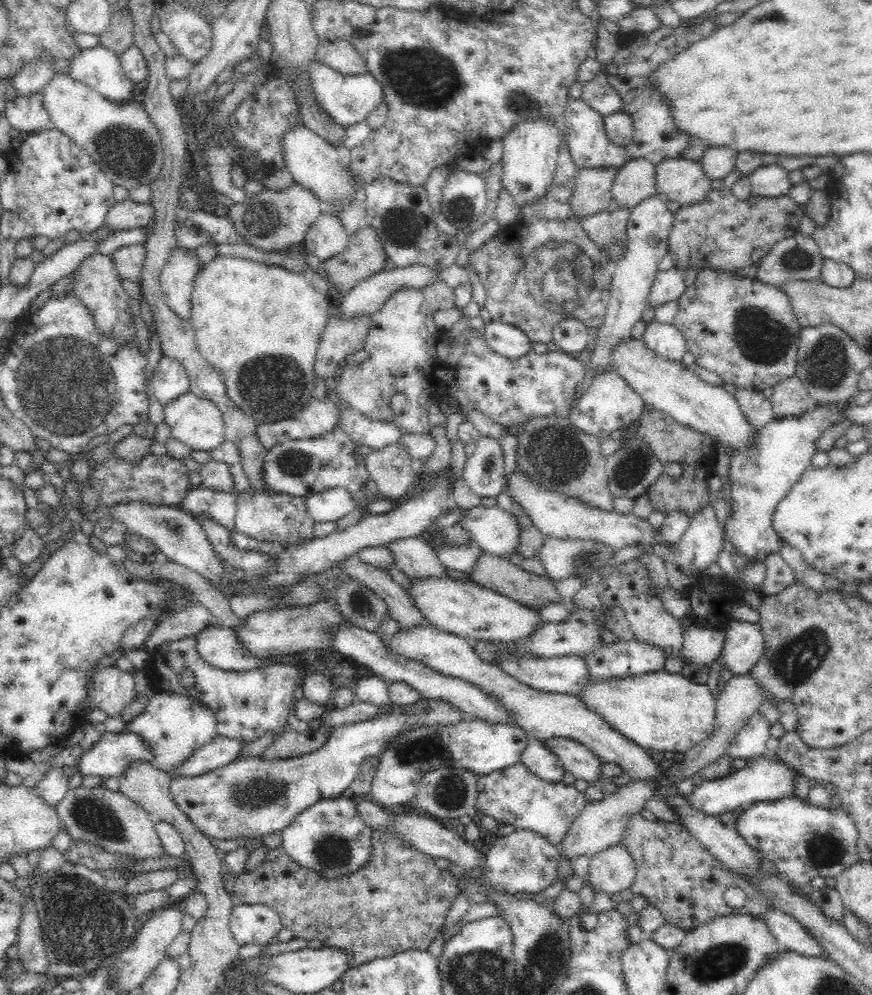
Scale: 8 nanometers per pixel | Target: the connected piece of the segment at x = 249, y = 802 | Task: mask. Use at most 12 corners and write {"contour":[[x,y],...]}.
{"contour":[[422,697],[334,727],[314,752],[174,777],[172,801],[218,840],[282,832],[338,798],[400,732],[466,717]]}

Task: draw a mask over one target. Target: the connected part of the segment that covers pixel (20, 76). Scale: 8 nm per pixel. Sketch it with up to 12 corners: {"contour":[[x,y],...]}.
{"contour":[[50,58],[32,60],[11,78],[19,96],[31,96],[55,75]]}

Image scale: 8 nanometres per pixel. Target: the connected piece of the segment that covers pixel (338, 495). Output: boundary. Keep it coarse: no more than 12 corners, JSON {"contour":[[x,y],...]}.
{"contour":[[342,487],[308,494],[316,522],[340,520],[357,507]]}

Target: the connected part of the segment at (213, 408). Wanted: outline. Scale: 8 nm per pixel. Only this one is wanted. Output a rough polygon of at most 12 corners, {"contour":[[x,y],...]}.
{"contour":[[190,390],[164,405],[172,437],[193,450],[225,441],[218,406]]}

